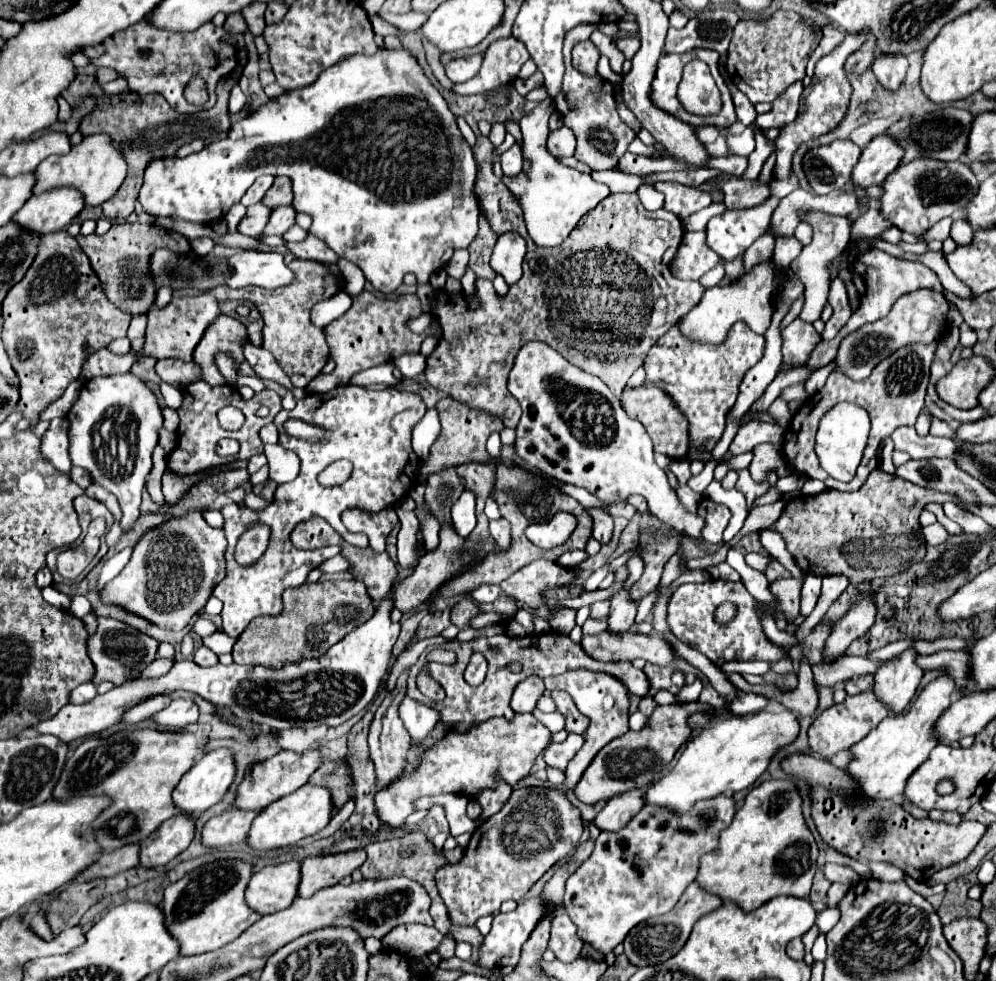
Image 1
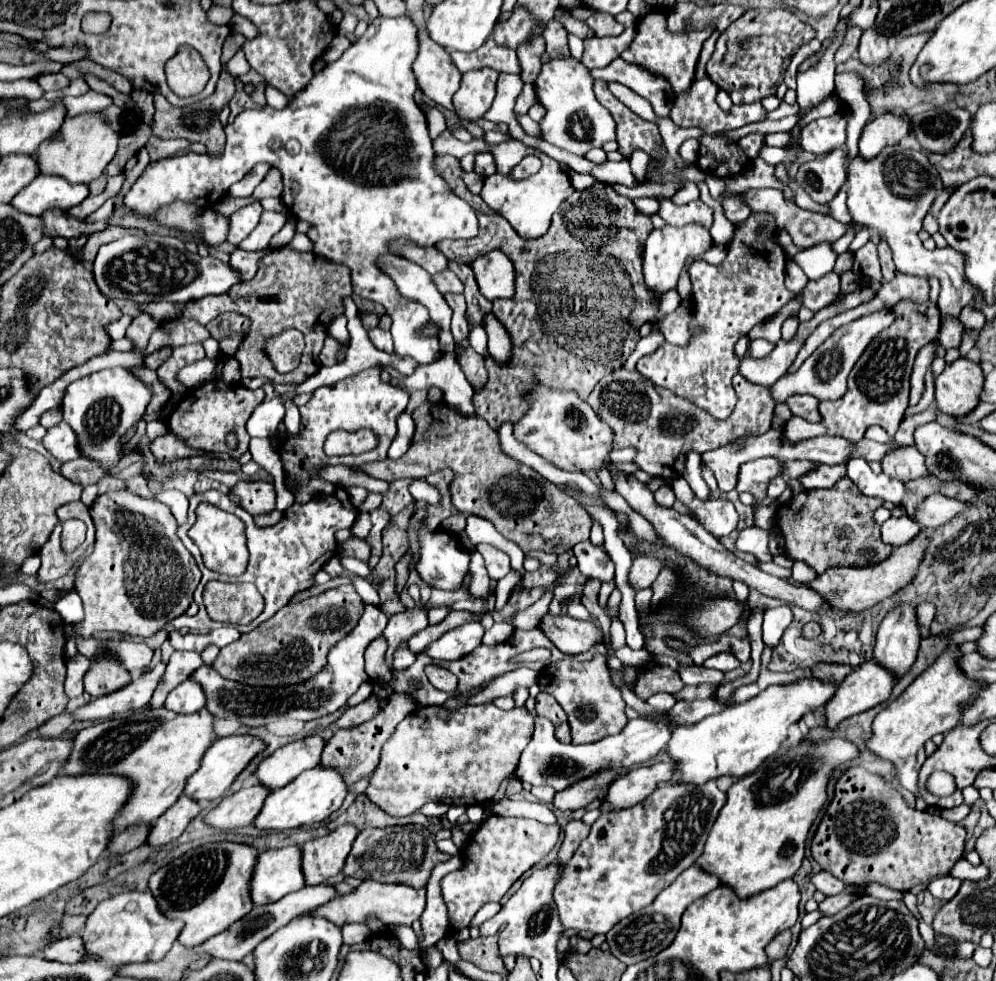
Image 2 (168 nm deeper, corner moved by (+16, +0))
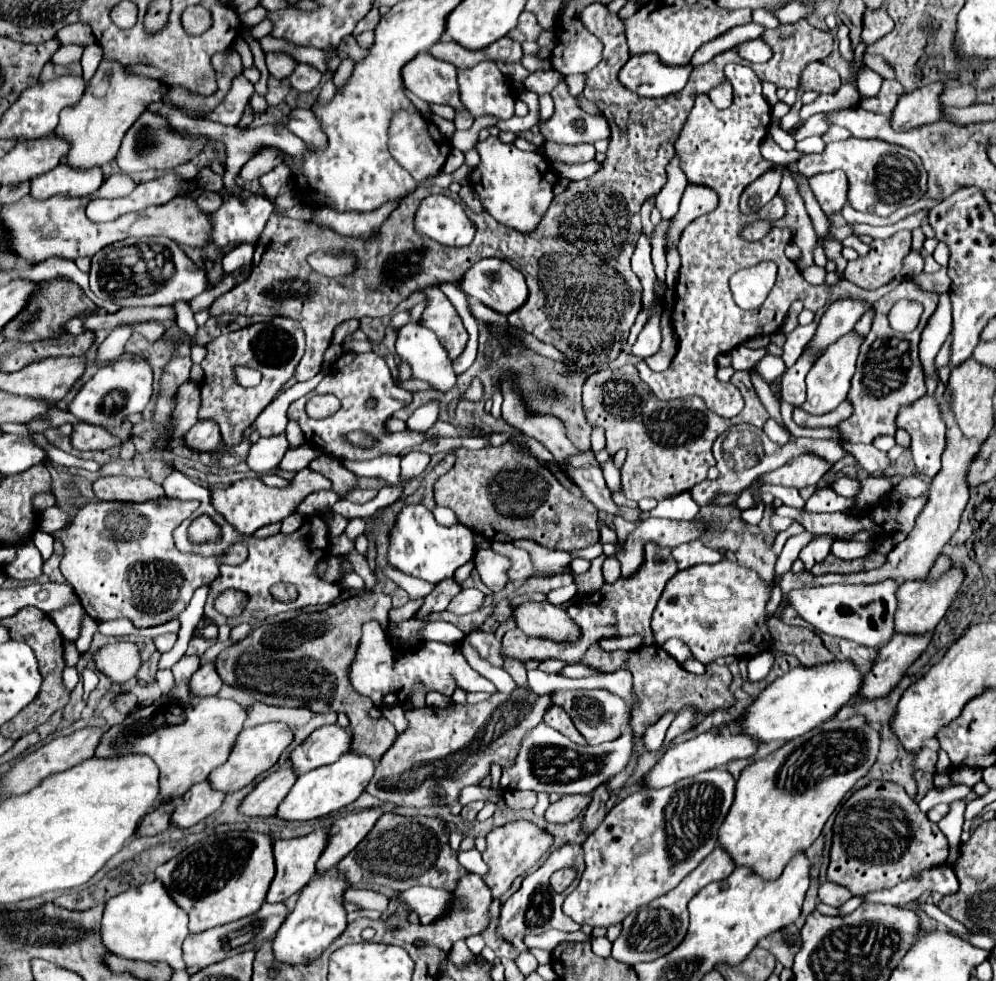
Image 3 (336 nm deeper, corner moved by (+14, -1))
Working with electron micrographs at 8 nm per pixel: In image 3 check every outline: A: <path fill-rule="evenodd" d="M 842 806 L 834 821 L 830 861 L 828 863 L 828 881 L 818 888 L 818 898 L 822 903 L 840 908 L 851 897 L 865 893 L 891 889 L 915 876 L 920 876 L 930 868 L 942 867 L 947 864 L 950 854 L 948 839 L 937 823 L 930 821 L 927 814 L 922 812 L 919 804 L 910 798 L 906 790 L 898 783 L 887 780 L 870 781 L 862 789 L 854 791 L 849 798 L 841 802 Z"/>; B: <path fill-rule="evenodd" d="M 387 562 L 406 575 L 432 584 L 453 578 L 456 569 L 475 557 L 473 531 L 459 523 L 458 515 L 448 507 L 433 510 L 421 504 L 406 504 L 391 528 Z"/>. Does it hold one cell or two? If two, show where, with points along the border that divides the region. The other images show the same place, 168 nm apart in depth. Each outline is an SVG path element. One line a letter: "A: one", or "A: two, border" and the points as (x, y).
A: two, border (828, 881), (842, 884), (853, 895)
B: two, border (433, 510), (434, 518), (441, 524), (446, 526), (461, 524)

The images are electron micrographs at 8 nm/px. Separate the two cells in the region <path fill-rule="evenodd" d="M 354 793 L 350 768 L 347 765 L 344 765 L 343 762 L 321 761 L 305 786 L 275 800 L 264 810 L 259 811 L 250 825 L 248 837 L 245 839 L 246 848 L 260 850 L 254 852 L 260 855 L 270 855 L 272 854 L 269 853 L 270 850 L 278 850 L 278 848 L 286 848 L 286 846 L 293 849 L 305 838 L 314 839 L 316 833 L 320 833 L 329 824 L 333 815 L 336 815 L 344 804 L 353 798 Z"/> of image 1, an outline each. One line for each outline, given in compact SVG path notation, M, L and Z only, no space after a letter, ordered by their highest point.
M321 761L319 767L312 773L308 784L313 786L321 786L328 789L334 805L333 815L344 807L344 804L353 798L355 793L353 789L350 768L347 765L334 762Z
M308 783L305 786L298 788L292 794L288 794L275 800L272 804L269 804L264 810L259 811L259 814L254 818L250 825L250 831L248 837L246 837L246 848L252 848L252 850L260 850L254 853L260 855L270 855L270 850L278 850L278 848L286 848L290 846L290 849L299 845L300 841L304 841L305 838L315 838L316 833L320 833L324 827L329 824L333 817L334 805L332 805L331 795L328 789L324 789L321 786L313 786Z

